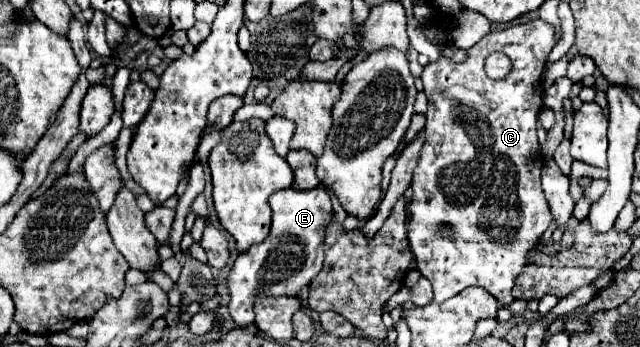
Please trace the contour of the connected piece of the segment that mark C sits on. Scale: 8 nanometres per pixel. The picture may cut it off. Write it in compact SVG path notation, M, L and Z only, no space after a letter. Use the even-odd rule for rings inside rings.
M534 19L506 31L490 31L484 39L466 49L462 63L440 53L440 59L428 63L422 71L424 93L428 97L426 141L412 179L414 195L408 205L408 239L418 271L434 287L436 303L458 295L466 287L482 287L500 303L508 305L514 299L510 293L512 283L526 263L526 253L538 243L552 221L548 201L540 187L544 157L540 153L536 127L538 113L544 107L542 73L554 45L554 27L542 19ZM492 51L502 51L512 59L512 71L504 81L492 81L484 71L484 59ZM440 223L452 225L452 241L438 241Z

